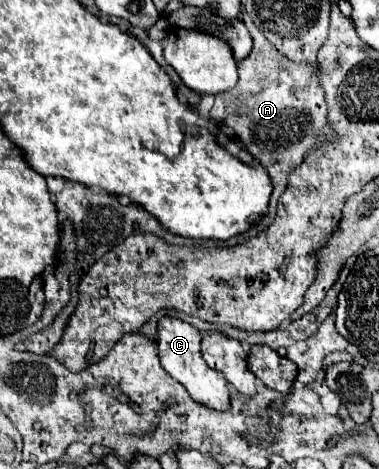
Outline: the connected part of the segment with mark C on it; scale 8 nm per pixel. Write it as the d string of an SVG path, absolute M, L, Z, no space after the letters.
M168 316L158 322L158 356L160 356L162 368L188 390L194 402L212 410L228 410L230 406L228 382L224 374L220 374L218 370L210 368L204 362L200 352L200 340L202 340L202 334L188 322L182 322L178 318L168 318Z

